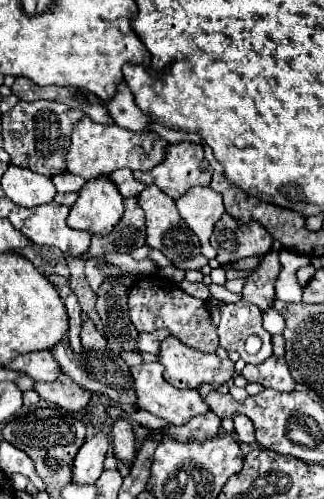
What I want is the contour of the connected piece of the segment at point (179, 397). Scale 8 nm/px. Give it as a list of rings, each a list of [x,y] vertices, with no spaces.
[[[143,363],[141,367],[133,367],[131,373],[135,379],[139,409],[161,417],[171,425],[185,425],[193,415],[203,415],[205,411],[209,411],[209,405],[205,403],[205,399],[201,399],[197,389],[181,391],[181,389],[175,389],[171,383],[167,383],[161,377],[161,363]]]

